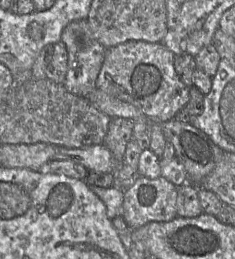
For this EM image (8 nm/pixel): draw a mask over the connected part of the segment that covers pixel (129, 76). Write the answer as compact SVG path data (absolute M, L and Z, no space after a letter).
M127 41L106 49L96 88L138 108L153 123L174 119L190 97L190 88L177 76L175 55L162 43Z

